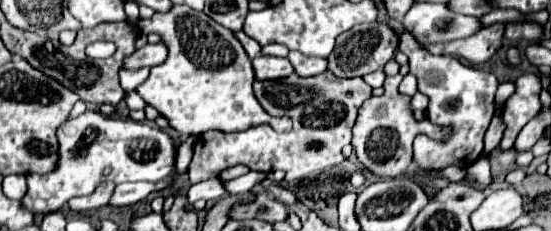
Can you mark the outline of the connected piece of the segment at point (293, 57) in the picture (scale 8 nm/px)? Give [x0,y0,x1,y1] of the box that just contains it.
[288,51,326,77]

